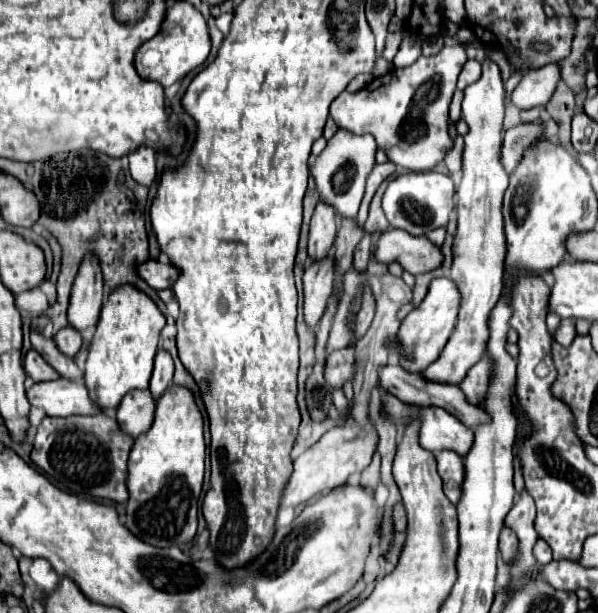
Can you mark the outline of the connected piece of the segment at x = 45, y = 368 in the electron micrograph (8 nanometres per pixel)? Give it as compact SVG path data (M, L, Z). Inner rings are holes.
M29 350L23 358L23 368L27 372L27 376L33 380L33 382L43 382L43 380L57 380L59 374L39 356L37 350Z

